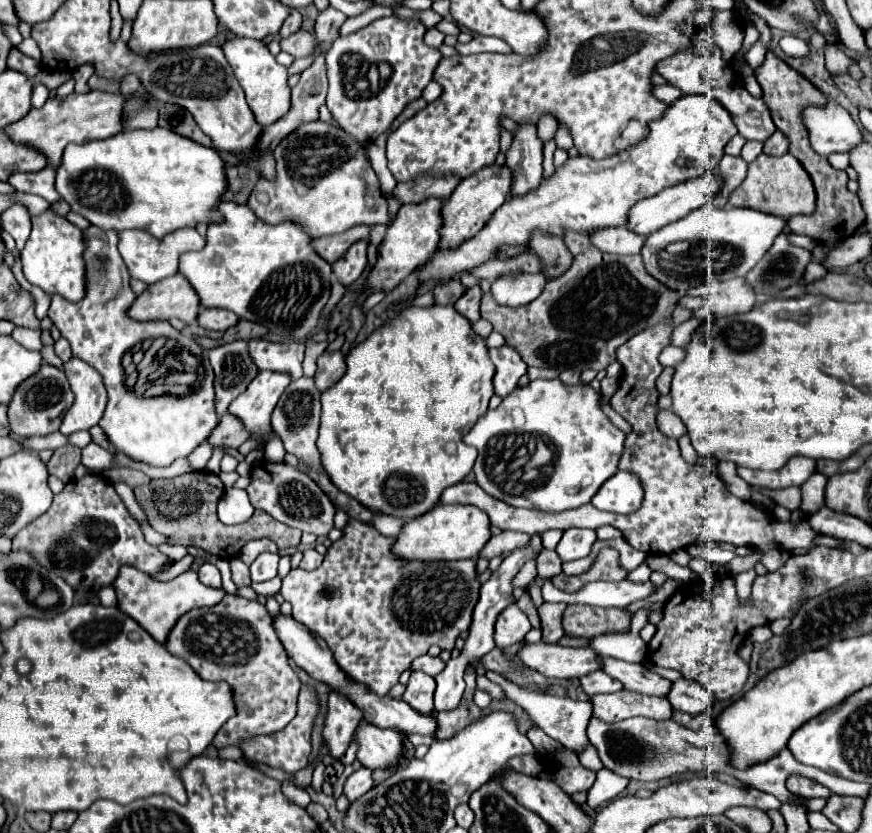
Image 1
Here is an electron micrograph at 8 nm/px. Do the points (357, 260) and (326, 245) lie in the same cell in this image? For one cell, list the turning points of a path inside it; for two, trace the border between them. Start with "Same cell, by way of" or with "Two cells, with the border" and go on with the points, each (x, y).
Two cells, with the border (332, 265), (335, 263), (335, 260), (342, 258), (345, 255), (345, 252), (347, 252), (347, 250), (353, 244), (356, 244), (361, 240), (368, 241)

